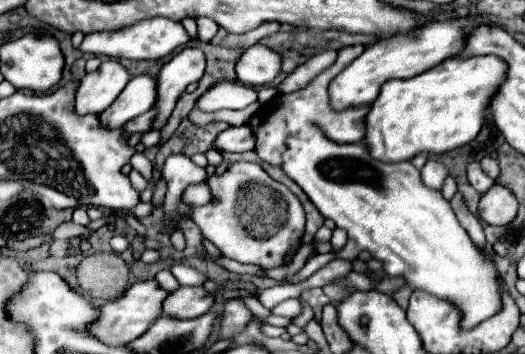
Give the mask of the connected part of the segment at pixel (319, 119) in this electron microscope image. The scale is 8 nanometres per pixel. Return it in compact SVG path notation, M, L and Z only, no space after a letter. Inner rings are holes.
M348 46L342 48L338 52L338 60L326 68L324 72L320 72L314 80L310 80L304 88L290 92L290 94L280 94L280 100L274 98L272 102L260 106L260 110L250 118L248 126L252 128L252 134L256 136L256 146L254 152L258 154L260 160L272 164L272 166L282 166L282 154L288 148L288 138L296 136L304 126L316 124L328 140L336 142L336 144L356 144L362 142L364 138L364 116L368 114L370 106L364 108L346 108L342 112L334 112L328 104L328 94L326 88L330 84L330 80L340 74L354 58L358 58L364 52L364 46Z

